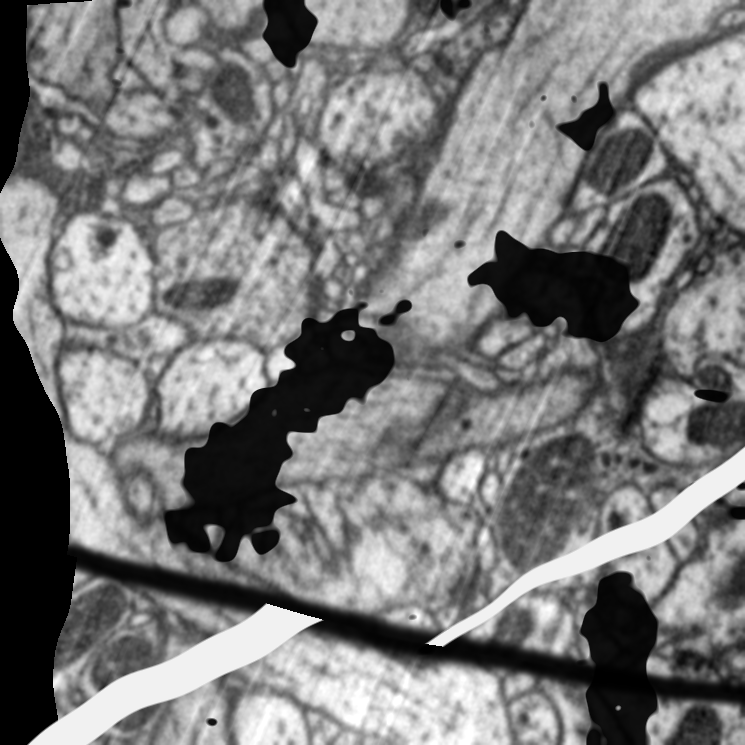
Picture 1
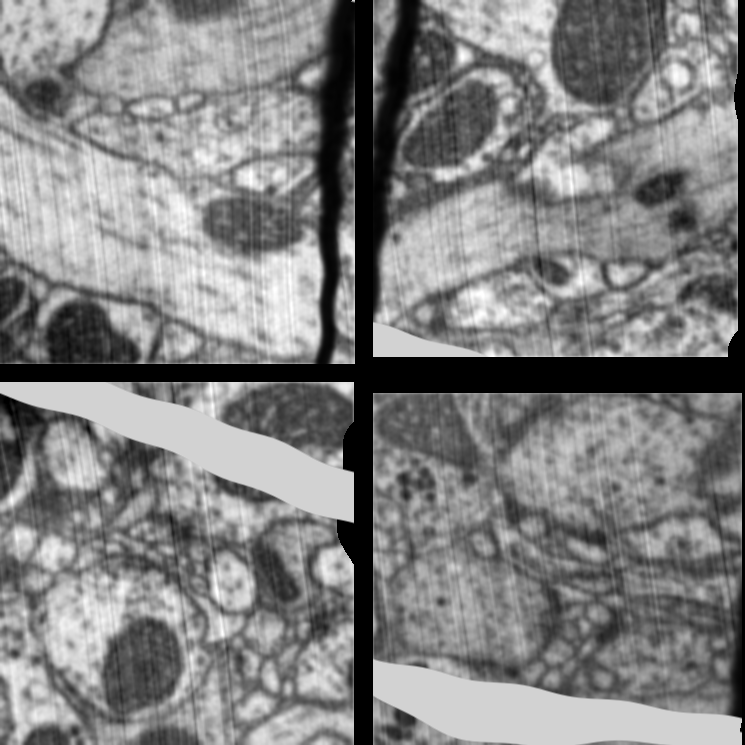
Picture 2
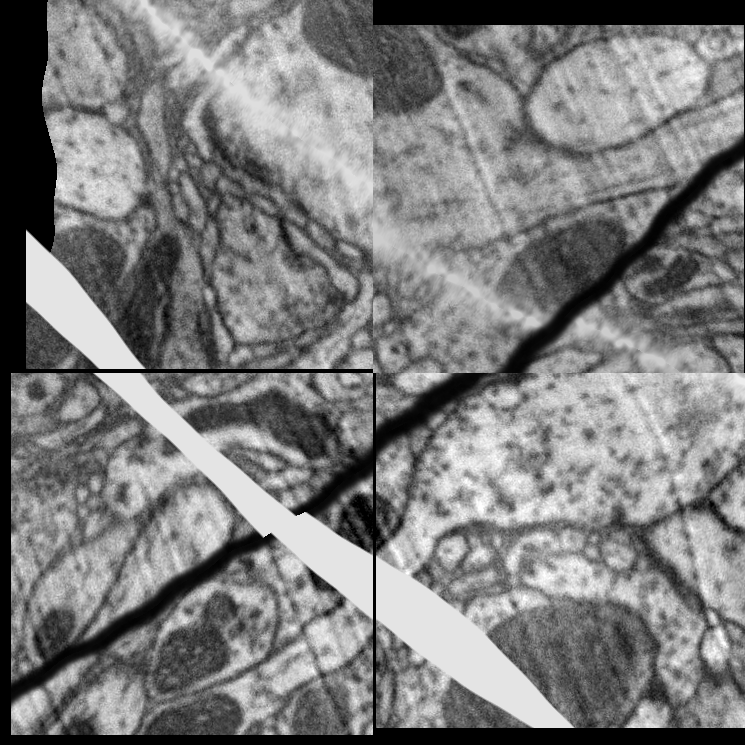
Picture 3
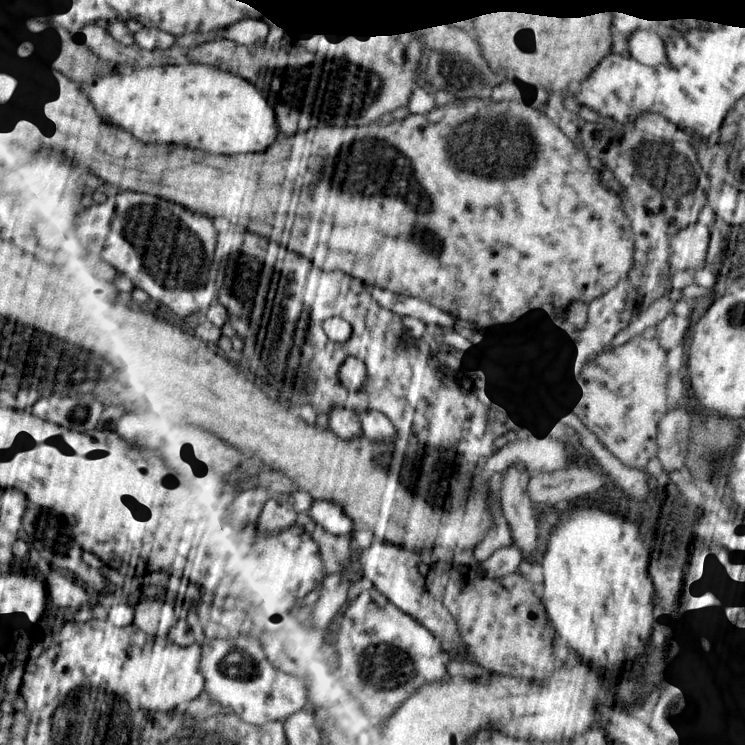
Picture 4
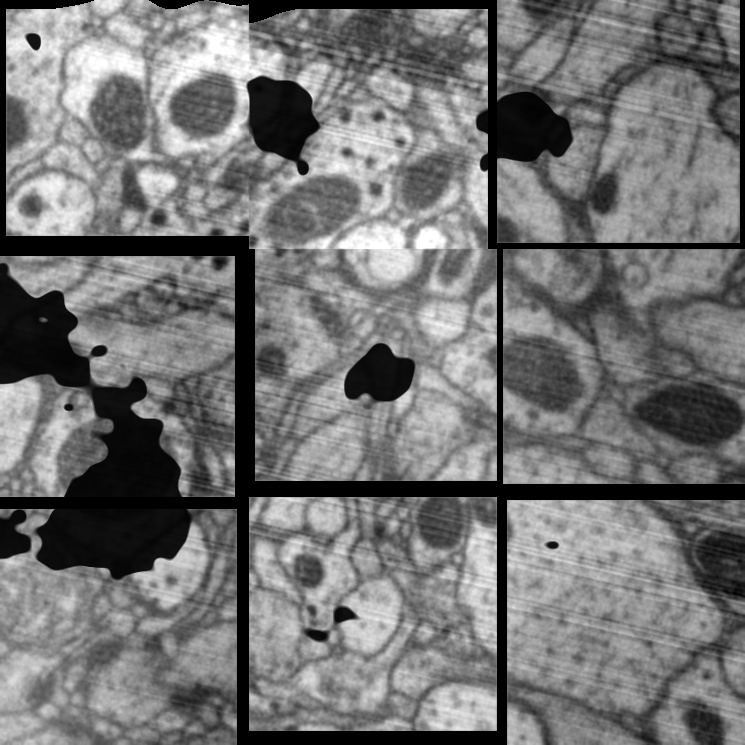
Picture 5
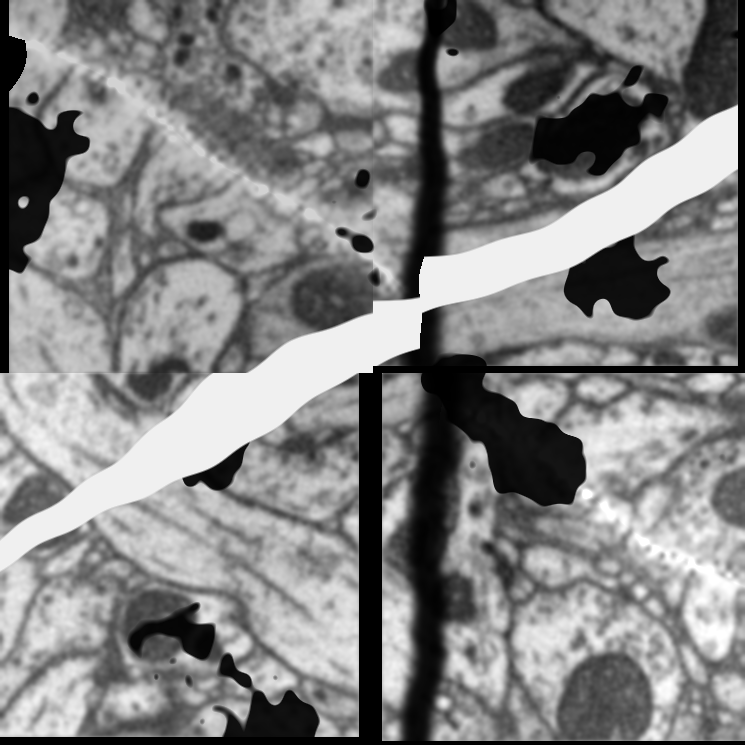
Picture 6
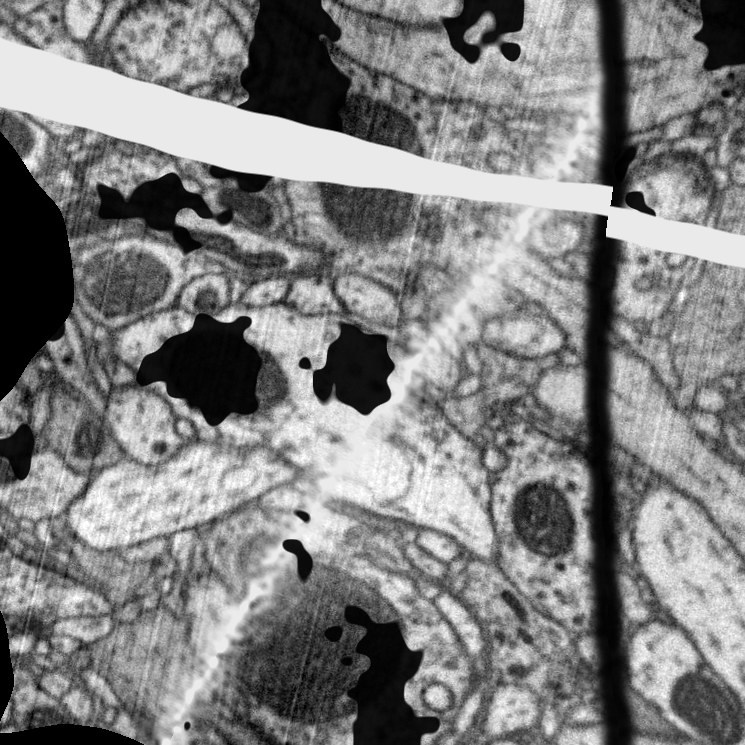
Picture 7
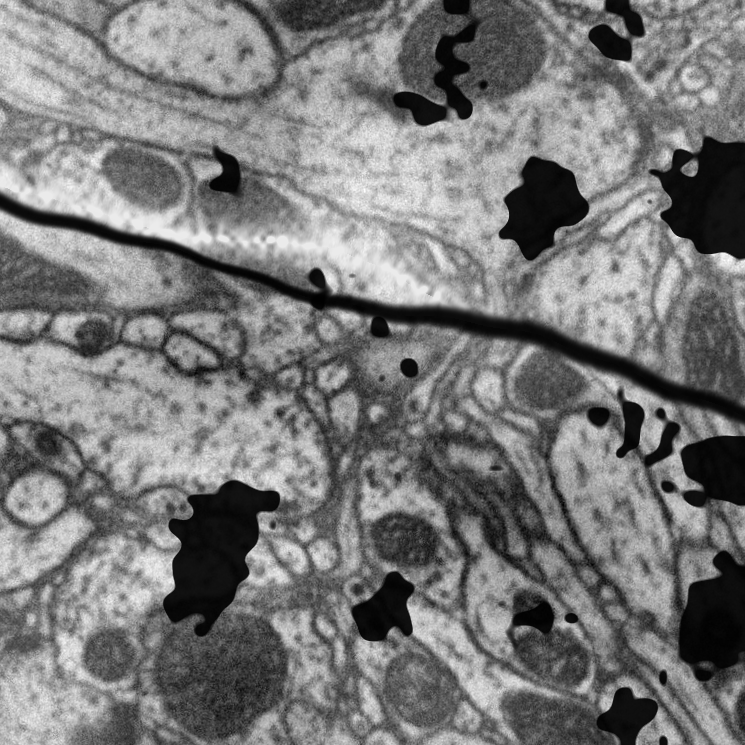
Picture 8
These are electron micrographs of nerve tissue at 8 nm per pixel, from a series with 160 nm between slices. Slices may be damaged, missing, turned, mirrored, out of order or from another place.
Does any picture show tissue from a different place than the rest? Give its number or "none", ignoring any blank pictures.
5

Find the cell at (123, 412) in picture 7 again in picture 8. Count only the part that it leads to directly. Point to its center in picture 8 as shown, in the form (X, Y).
(35, 497)

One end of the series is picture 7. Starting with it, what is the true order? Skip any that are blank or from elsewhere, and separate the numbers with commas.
7, 3, 8, 4, 6, 2, 1

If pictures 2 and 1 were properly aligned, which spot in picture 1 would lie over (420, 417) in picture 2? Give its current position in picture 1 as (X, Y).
(208, 77)

